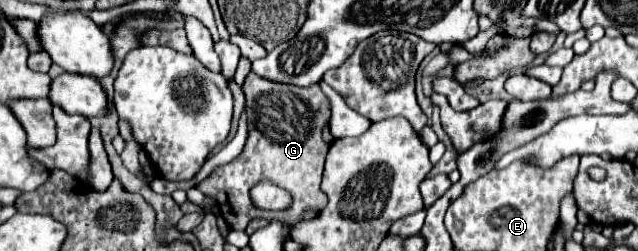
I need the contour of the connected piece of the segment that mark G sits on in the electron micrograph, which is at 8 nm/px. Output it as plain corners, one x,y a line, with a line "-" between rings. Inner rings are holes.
248,74
242,86
248,102
248,140
238,158
230,164
218,166
196,188
220,204
220,214
230,230
244,230
252,218
278,220
284,224
296,224
308,210
324,210
326,198
320,190
322,170
328,154
328,146
322,140
322,130
330,120
330,102
318,84
300,88
292,84
278,84
256,74
-
260,180
270,180
292,192
294,204
284,212
260,210
250,200
250,188
-
230,210
234,214
230,214

